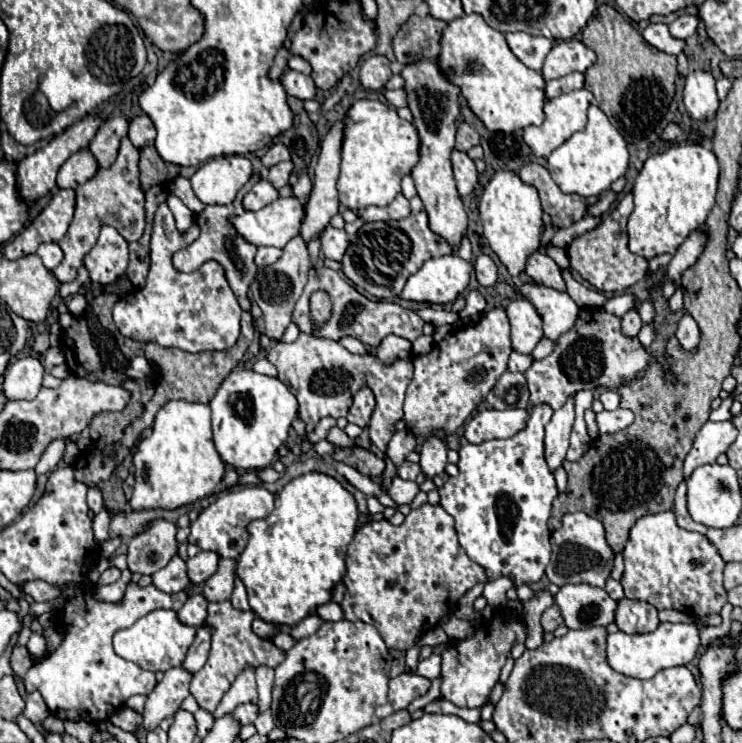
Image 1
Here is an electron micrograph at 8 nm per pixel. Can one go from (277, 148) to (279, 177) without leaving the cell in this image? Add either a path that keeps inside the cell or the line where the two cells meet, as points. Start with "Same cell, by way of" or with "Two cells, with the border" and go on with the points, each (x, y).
Two cells, with the border (268, 168), (273, 167), (274, 165), (281, 163), (282, 161), (291, 160)

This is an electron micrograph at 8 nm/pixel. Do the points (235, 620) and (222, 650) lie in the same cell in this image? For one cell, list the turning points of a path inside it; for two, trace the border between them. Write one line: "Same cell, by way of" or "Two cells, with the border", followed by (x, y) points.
Same cell, by way of (216, 644)

